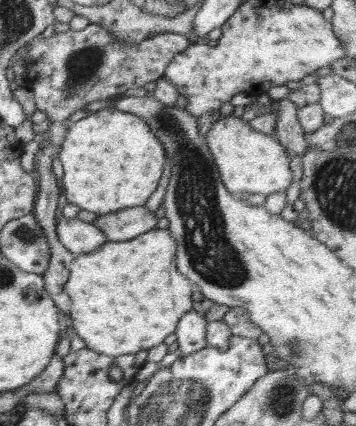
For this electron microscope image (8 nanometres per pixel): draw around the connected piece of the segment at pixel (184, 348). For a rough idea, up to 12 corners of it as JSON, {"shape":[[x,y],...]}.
{"shape":[[193,309],[174,333],[182,355],[207,346],[205,317]]}

